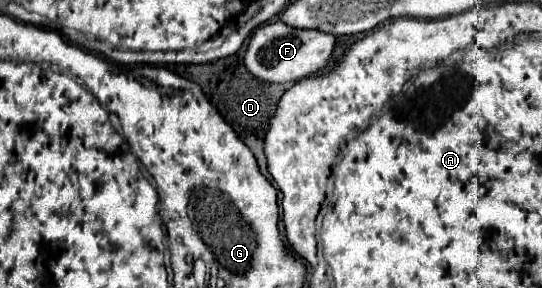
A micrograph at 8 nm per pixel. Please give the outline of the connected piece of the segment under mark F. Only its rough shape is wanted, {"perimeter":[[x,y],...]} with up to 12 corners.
{"perimeter":[[264,24],[244,66],[264,82],[296,82],[328,64],[336,38]]}

